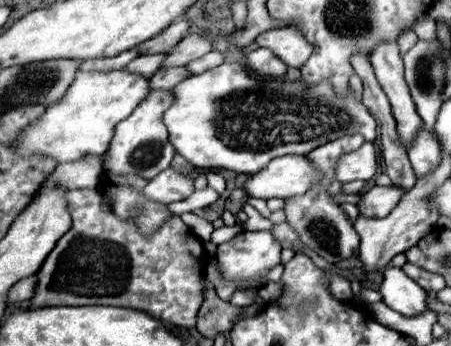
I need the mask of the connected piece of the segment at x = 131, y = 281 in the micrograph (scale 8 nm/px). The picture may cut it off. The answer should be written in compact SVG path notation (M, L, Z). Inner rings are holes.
M70 190L66 194L66 202L68 202L68 212L72 216L72 228L58 240L58 244L54 246L54 250L48 254L48 258L44 260L42 268L40 268L40 286L36 290L36 296L32 298L32 308L44 308L44 306L88 306L88 304L108 304L108 306L122 306L122 308L134 308L134 310L142 310L148 312L150 316L158 318L158 320L166 320L174 326L180 328L194 328L196 326L196 314L198 308L202 304L202 278L204 278L204 246L202 242L196 238L194 244L194 236L192 230L180 220L180 216L172 216L168 218L156 232L152 234L142 234L136 226L134 230L134 220L118 220L114 214L110 212L102 212L100 210L100 192L98 190Z

